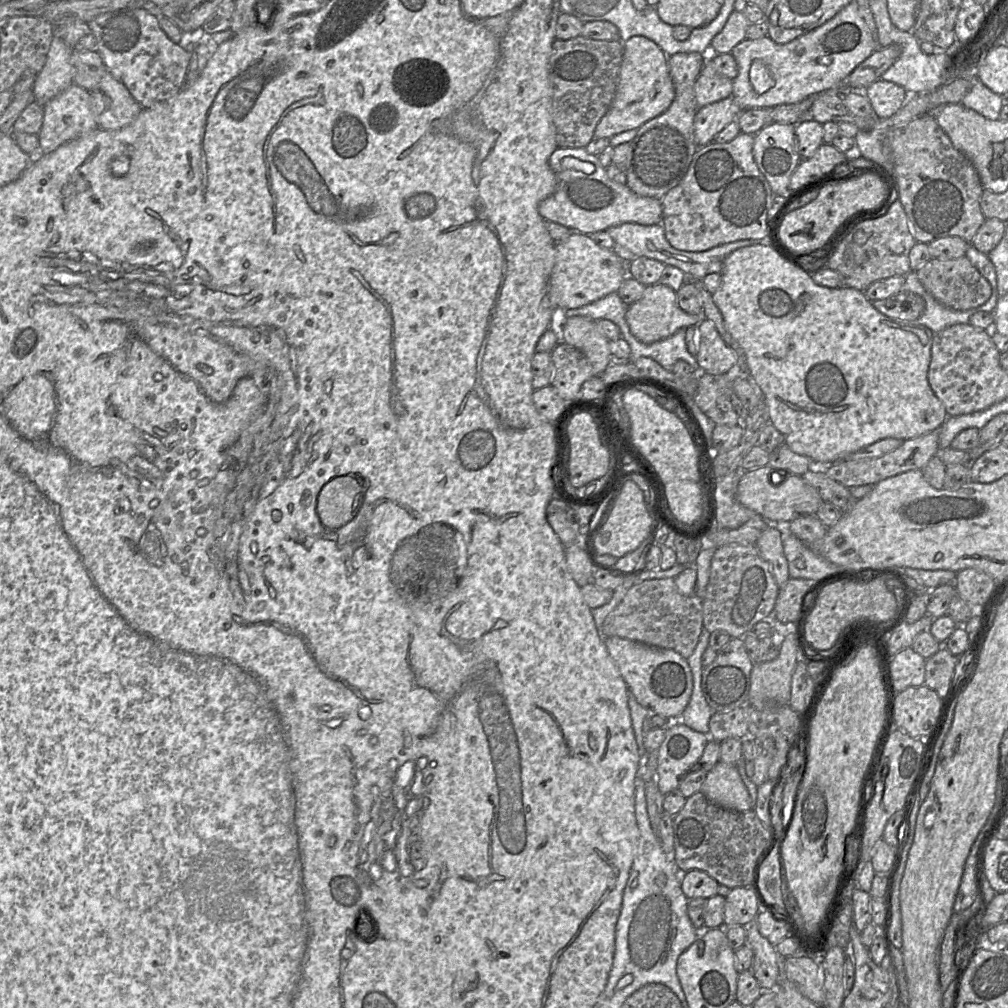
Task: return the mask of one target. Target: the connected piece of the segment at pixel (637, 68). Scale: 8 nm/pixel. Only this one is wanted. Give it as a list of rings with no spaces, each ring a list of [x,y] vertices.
[[[632,36],[623,43],[623,59],[619,82],[613,101],[598,122],[594,137],[611,138],[630,130],[638,129],[647,121],[664,113],[675,97],[673,81],[669,73],[668,56],[651,39]]]

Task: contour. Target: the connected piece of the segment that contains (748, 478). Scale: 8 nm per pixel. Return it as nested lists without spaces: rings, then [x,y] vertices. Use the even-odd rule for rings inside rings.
[[[768,465],[742,472],[737,485],[736,496],[743,506],[754,511],[774,525],[786,525],[794,519],[807,515],[815,515],[823,503],[818,491],[808,484],[802,476],[787,473],[781,469],[773,469]],[[773,471],[777,471],[784,477],[784,480],[779,484],[772,484],[770,481]]]

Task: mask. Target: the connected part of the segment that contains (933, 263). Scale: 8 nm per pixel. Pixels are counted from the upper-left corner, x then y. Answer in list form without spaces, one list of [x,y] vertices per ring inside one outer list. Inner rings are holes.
[[[966,256],[939,260],[931,259],[919,270],[917,277],[924,289],[939,303],[954,310],[966,311],[984,304],[991,297],[991,286]]]

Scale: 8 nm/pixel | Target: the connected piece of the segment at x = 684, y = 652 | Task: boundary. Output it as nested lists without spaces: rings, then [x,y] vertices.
[[[674,578],[644,580],[634,584],[622,601],[607,615],[602,624],[602,636],[619,637],[662,649],[671,649],[688,659],[695,650],[703,628],[702,599],[684,596],[676,588]]]

